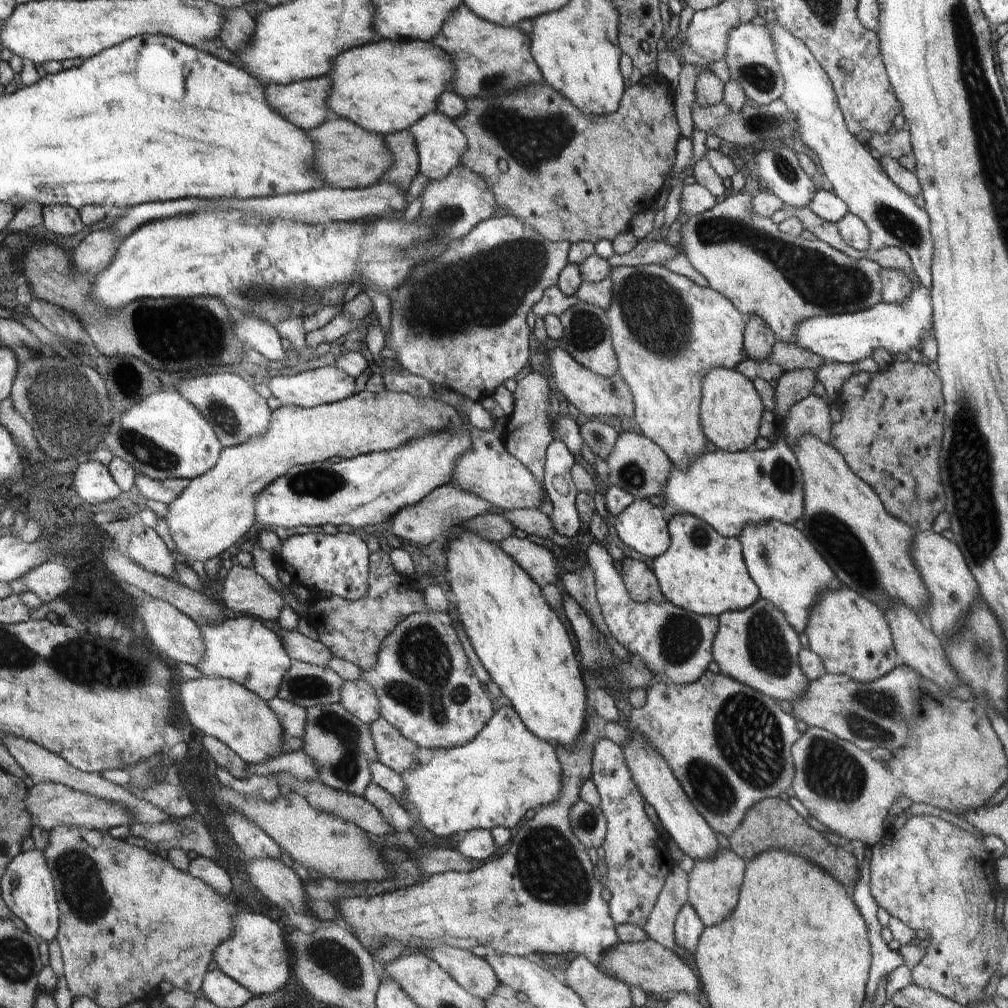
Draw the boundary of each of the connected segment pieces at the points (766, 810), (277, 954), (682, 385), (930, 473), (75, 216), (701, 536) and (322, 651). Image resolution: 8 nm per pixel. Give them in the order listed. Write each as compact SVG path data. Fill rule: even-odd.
M779 797L766 798L760 800L758 804L754 804L740 828L736 832L732 832L732 836L728 836L728 841L731 845L731 850L744 858L744 861L758 856L760 852L766 852L770 848L780 848L780 850L788 850L792 854L798 854L802 858L806 858L808 862L824 868L830 876L836 878L848 894L852 894L854 886L858 883L858 868L856 858L851 849L844 849L834 844L830 844L828 840L817 832L812 826L809 826L804 818L792 808L788 803L781 800Z
M244 909L232 916L232 922L234 934L212 952L212 960L216 962L219 970L244 988L248 988L254 997L270 995L284 988L292 974L289 951L285 937L282 936L283 928L279 928L264 915Z
M660 264L617 266L611 270L610 282L612 302L606 318L618 360L618 374L632 392L634 420L641 434L652 440L668 456L671 464L678 470L688 470L698 456L707 452L708 438L702 432L699 418L702 378L712 368L734 369L746 359L743 346L746 317L716 290L697 286Z
M908 359L905 362L893 361L889 368L886 370L878 370L877 372L858 372L854 376L850 376L844 384L842 384L842 390L837 393L834 399L834 403L841 410L842 418L840 422L832 424L830 428L830 442L842 456L844 460L848 462L848 466L852 468L852 472L859 478L862 478L866 484L876 492L879 500L882 502L884 509L888 512L888 515L894 516L897 520L904 522L908 528L912 528L914 533L922 533L925 531L931 531L932 524L936 520L936 516L940 512L945 512L946 498L944 498L944 490L942 490L942 484L940 482L940 468L938 458L940 458L940 446L942 446L942 434L944 428L942 422L944 421L944 398L942 398L942 384L940 378L930 370L929 366L919 362L912 362Z
M46 205L43 224L48 231L64 236L74 236L85 227L79 210L69 205Z
M692 514L667 518L667 528L670 548L654 559L651 569L665 600L699 616L742 611L759 600L758 586L748 575L738 539L722 537L710 524Z
M280 628L278 640L280 640L280 644L284 646L284 652L292 661L296 660L327 668L328 660L333 656L322 642L310 640L297 630L288 632L288 630Z

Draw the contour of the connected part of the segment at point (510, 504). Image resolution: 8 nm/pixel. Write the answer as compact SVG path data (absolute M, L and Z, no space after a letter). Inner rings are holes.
M466 424L465 427L470 432L472 448L468 448L468 452L464 452L456 460L454 478L450 480L450 484L456 484L462 492L470 492L470 494L486 500L488 504L492 504L495 511L515 510L516 508L540 508L540 504L544 500L545 490L542 490L542 486L530 474L530 470L520 464L504 448L501 439L504 428L502 428L501 424L495 424L494 430L490 431L479 430L470 424Z

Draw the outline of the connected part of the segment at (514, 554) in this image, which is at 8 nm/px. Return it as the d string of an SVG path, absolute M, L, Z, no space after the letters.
M514 535L504 538L498 546L536 582L539 588L558 582L561 571L556 564L557 558L547 548L538 546L527 538L516 538Z

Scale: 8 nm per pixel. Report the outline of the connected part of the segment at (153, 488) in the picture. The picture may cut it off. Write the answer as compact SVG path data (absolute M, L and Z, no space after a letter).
M136 474L134 484L138 491L146 498L166 505L174 502L182 490L191 484L184 478L166 478L166 480L152 480L148 476Z

